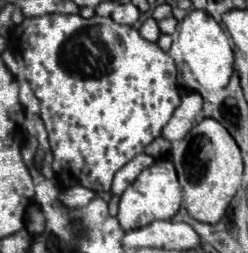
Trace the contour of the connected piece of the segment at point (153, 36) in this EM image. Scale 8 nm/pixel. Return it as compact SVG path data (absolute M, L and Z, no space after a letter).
M150 17L150 19L146 19L146 21L142 23L142 27L140 27L140 35L142 35L144 39L152 41L152 43L156 43L156 41L158 41L160 31L158 31L158 25L156 25L156 21L154 21L152 17Z

